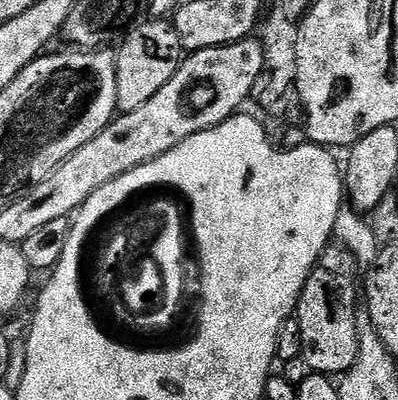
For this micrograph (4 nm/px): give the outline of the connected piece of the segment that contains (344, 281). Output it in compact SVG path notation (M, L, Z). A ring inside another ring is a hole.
M343 245L324 248L320 260L314 265L300 299L296 303L294 317L302 337L300 358L309 372L329 377L343 376L358 357L360 334L356 328L356 295L358 299L358 264ZM336 246L336 247L335 247Z

